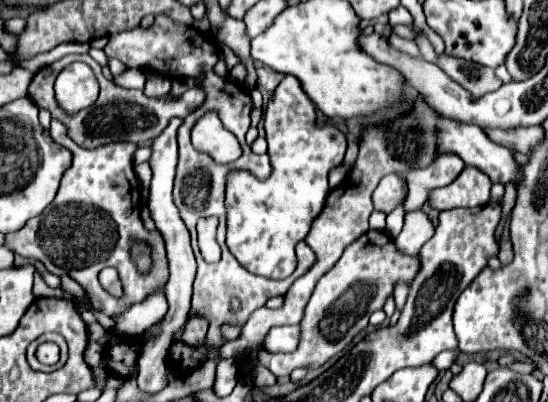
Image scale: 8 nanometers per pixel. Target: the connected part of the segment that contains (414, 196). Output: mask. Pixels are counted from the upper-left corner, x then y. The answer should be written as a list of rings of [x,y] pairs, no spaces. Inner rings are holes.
[[[444,152],[444,154],[440,154],[440,158],[432,166],[428,166],[424,170],[412,170],[412,174],[406,176],[410,192],[404,202],[404,210],[406,212],[418,210],[426,202],[428,190],[450,184],[452,178],[456,178],[456,174],[460,174],[460,170],[464,166],[466,164],[458,154]]]

